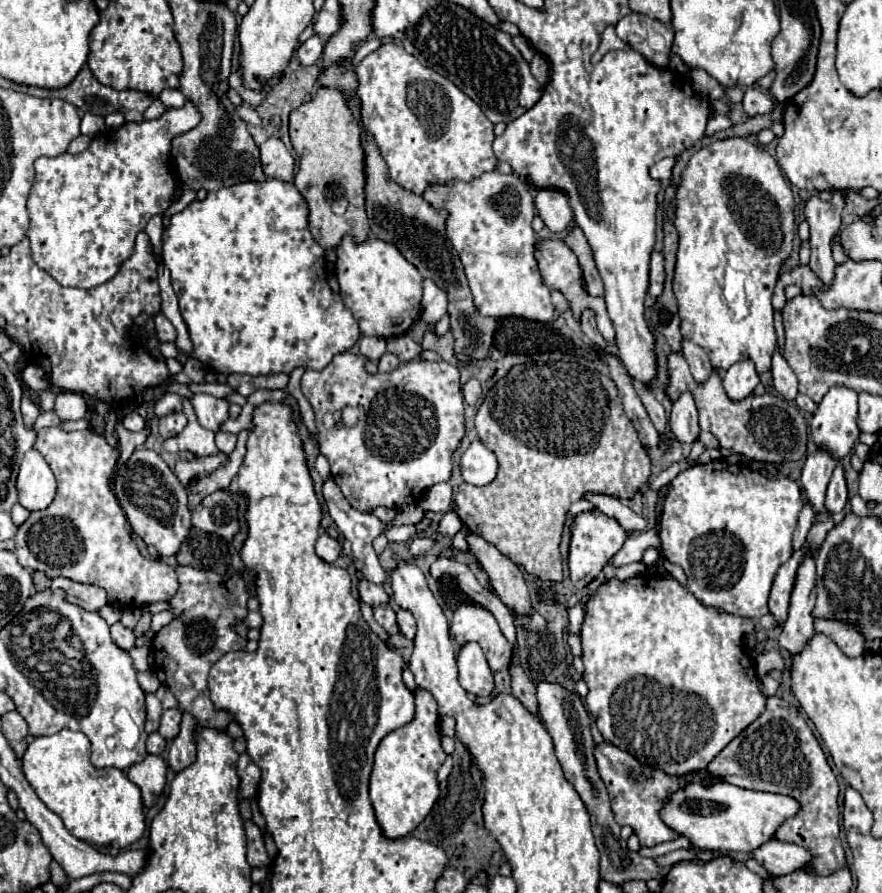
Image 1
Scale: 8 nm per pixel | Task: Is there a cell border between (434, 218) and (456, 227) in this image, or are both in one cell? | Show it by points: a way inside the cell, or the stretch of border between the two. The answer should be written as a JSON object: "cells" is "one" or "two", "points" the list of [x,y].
{"cells":"two","points":[[423,196],[423,199],[433,207],[443,208],[449,212],[449,218],[446,222],[446,234],[454,250],[457,250],[463,266]]}

